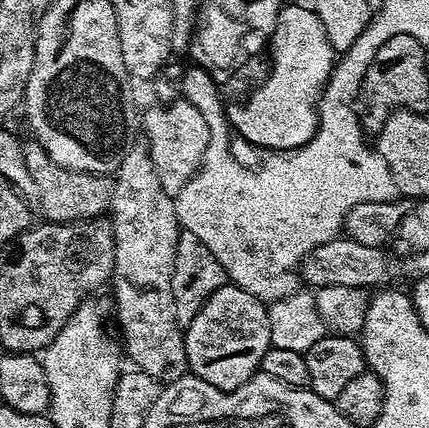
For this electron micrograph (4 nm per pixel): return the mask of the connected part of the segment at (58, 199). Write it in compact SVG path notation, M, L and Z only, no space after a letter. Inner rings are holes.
M34 140L25 141L23 148L26 172L30 172L30 180L34 180L34 188L38 188L39 213L47 221L83 222L109 213L114 185L113 179L109 175L87 174L62 168L49 160L46 148L42 148Z

